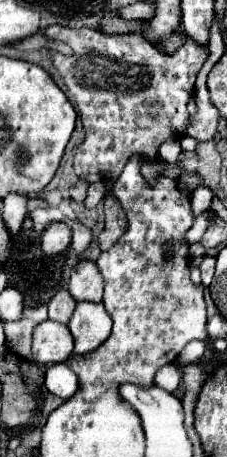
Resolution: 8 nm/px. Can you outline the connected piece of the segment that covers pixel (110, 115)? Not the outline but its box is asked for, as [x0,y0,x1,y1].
[45,26,209,182]

